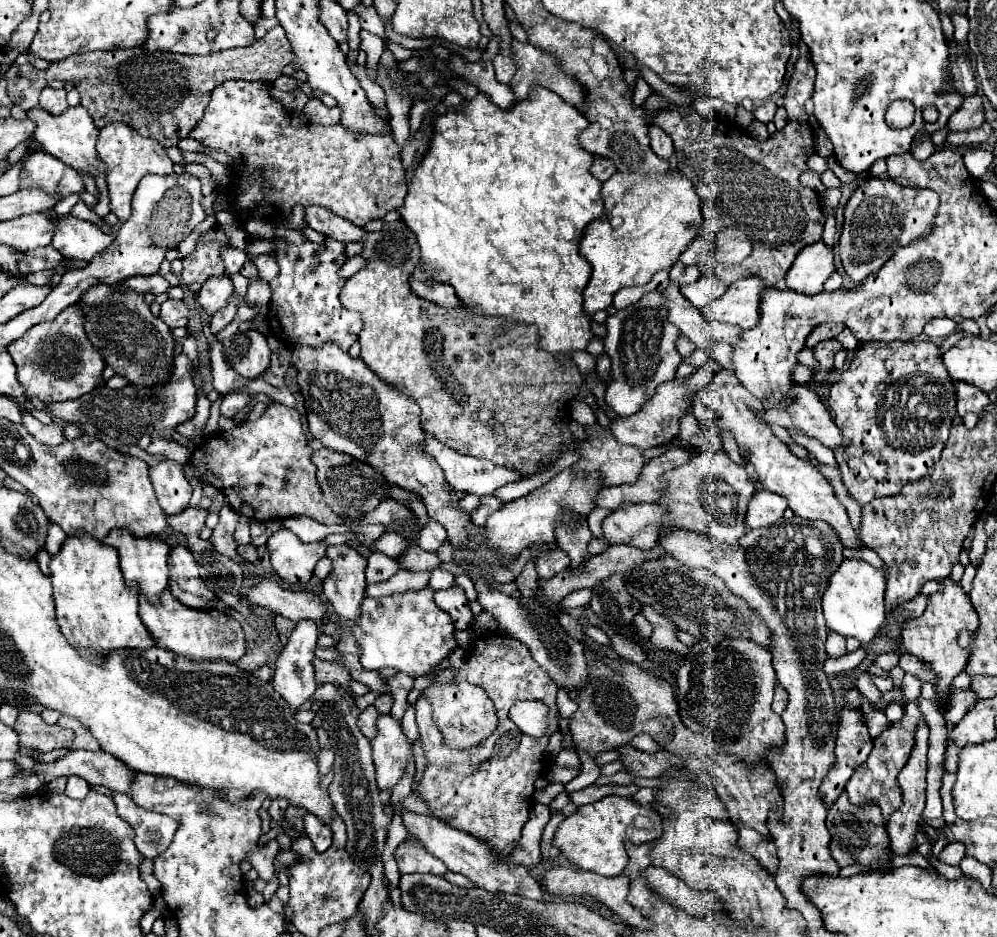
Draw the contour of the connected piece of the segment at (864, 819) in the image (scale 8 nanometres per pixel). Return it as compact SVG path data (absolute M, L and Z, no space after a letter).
M840 793L840 797L828 809L826 825L832 835L830 851L840 867L846 867L852 863L864 863L872 869L878 869L890 861L890 855L886 853L890 839L884 829L882 813L880 813L880 809L876 809L876 805L852 805L848 801L848 795Z

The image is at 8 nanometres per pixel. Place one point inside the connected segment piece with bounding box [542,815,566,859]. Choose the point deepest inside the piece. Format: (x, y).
(549, 851)

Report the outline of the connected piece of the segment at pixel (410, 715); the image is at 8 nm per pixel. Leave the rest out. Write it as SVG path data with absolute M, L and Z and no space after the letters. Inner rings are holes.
M411 704L406 708L405 714L401 721L401 726L408 741L410 747L413 747L414 742L419 738L418 727L415 719L414 705Z

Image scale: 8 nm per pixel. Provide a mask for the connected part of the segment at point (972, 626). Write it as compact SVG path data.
M950 577L942 579L942 583L944 589L928 599L926 611L914 621L906 623L902 629L902 649L920 659L936 675L934 687L936 687L936 705L940 713L944 713L948 705L948 691L952 691L954 677L964 671L964 665L968 665L968 649L960 649L960 645L956 645L956 637L962 631L976 633L978 629L976 611L966 593L962 591L962 587L956 585Z

